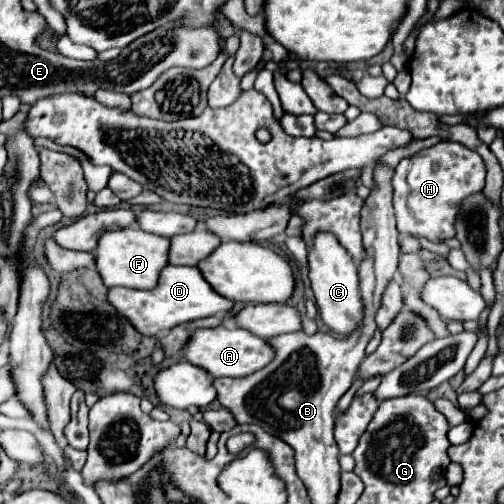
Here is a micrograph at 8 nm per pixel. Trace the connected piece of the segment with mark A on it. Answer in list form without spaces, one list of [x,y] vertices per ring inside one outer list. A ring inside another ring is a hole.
[[[215,327],[215,329],[197,329],[185,343],[181,357],[207,371],[211,377],[245,377],[265,367],[273,359],[273,349],[267,345],[265,339],[245,329]]]

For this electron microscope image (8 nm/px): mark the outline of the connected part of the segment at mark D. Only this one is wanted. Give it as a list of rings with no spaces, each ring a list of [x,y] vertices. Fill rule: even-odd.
[[[167,265],[161,275],[157,287],[149,291],[141,289],[129,289],[129,287],[111,287],[107,291],[109,305],[115,307],[115,311],[129,319],[133,323],[135,331],[139,333],[149,333],[149,335],[161,335],[169,329],[173,329],[179,323],[187,323],[193,319],[201,317],[211,317],[211,315],[223,315],[231,311],[233,301],[217,295],[213,287],[201,277],[197,267],[173,267]]]

